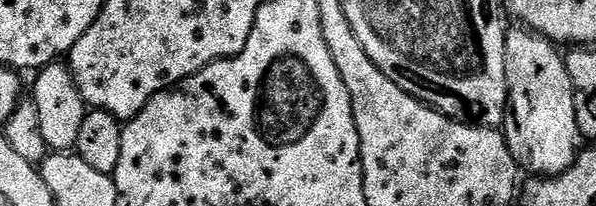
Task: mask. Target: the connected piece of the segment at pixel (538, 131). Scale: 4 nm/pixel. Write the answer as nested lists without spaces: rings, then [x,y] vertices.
[[[528,28],[510,29],[505,36],[505,67],[509,85],[509,105],[505,108],[503,133],[507,148],[522,171],[530,170],[533,176],[552,176],[561,174],[577,158],[579,153],[579,135],[575,120],[575,96],[571,76],[565,67],[560,50],[547,38],[534,34]]]

